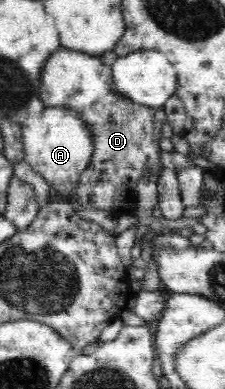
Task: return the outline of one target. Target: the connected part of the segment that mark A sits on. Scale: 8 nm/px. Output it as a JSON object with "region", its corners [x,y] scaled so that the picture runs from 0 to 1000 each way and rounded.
{"region":[[[213,278],[142,296],[93,321],[111,416],[227,476],[236,494],[302,509],[391,429],[413,393],[400,339],[333,285],[311,278]]]}

